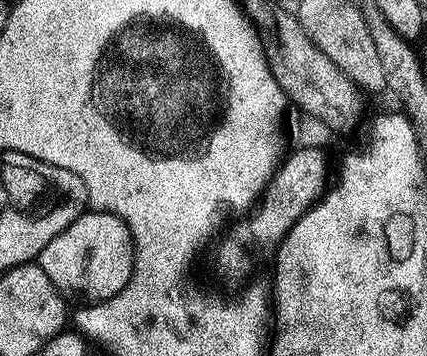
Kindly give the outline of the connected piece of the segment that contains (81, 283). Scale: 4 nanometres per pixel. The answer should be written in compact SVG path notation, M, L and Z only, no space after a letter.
M100 209L87 211L57 234L36 260L64 295L76 293L91 302L111 299L128 283L134 272L134 238L129 227L114 214Z

